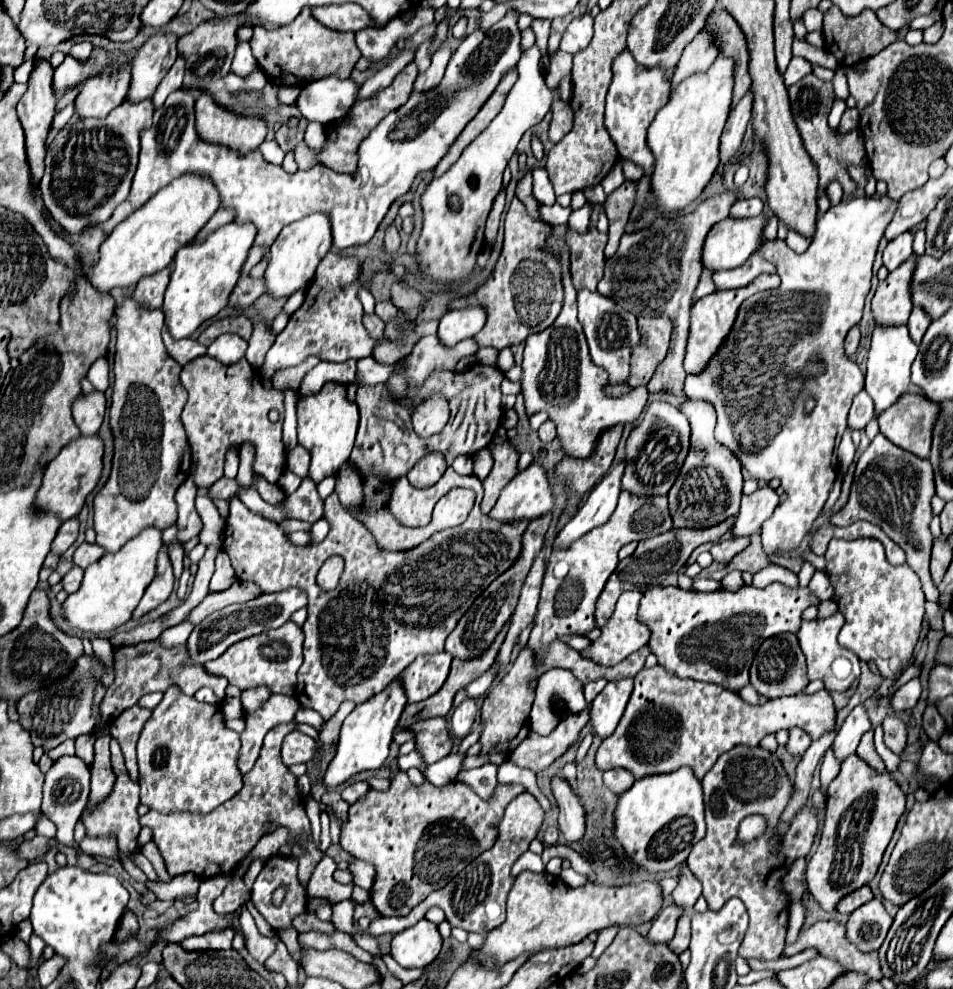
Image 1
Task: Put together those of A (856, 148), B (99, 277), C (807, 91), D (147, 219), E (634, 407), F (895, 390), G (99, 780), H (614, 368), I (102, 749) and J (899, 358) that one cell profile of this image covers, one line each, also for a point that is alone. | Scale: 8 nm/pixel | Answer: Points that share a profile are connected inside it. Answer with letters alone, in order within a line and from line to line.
A C
B D
E
F J
G I
H

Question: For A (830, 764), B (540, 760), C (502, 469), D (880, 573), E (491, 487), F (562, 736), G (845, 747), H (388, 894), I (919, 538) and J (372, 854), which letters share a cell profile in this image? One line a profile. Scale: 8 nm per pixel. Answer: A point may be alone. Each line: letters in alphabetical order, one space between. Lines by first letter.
A
B F
C E
D
G
H J
I

